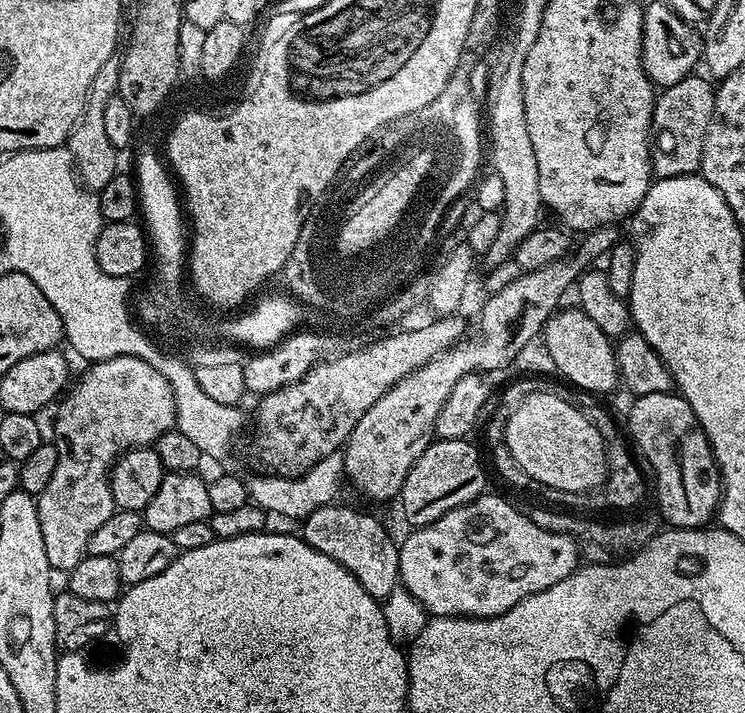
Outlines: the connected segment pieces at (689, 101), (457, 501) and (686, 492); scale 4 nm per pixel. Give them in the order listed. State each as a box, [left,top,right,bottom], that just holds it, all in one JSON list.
[[650,74,716,180],[398,439,485,528],[628,391,722,528]]

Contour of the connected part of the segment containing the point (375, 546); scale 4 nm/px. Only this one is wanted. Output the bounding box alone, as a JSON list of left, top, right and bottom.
[302,503,400,602]

